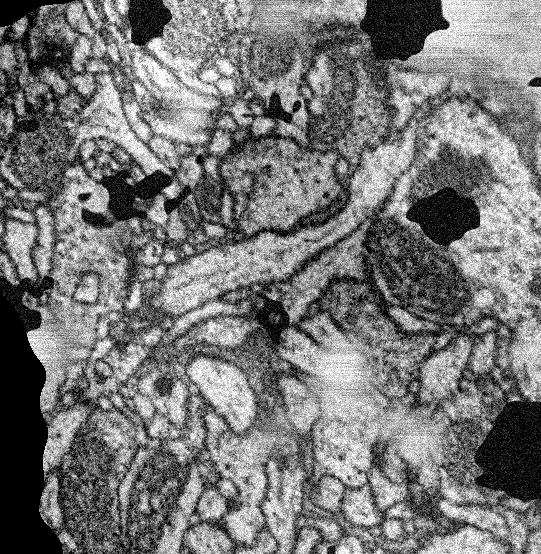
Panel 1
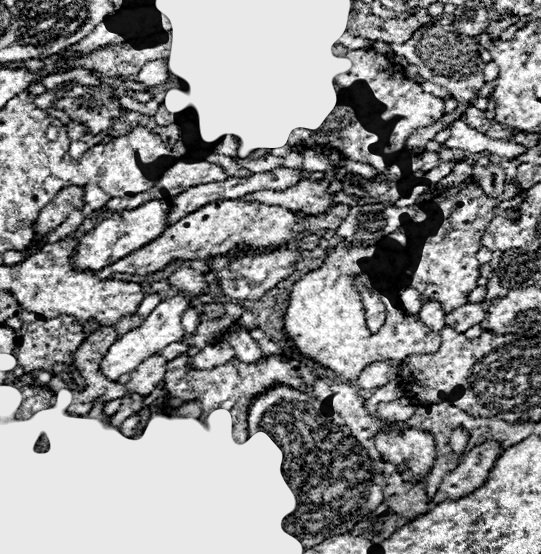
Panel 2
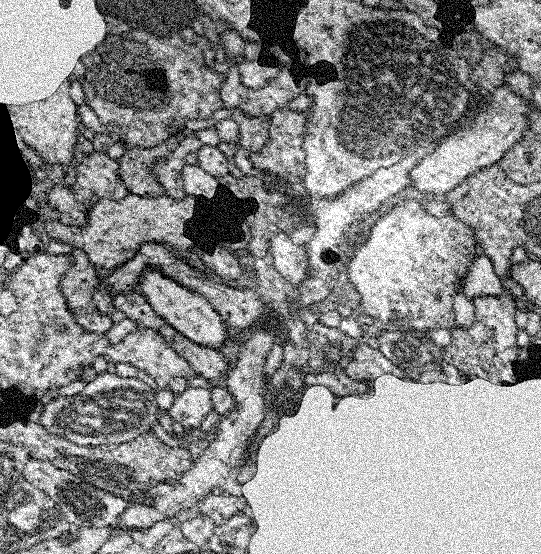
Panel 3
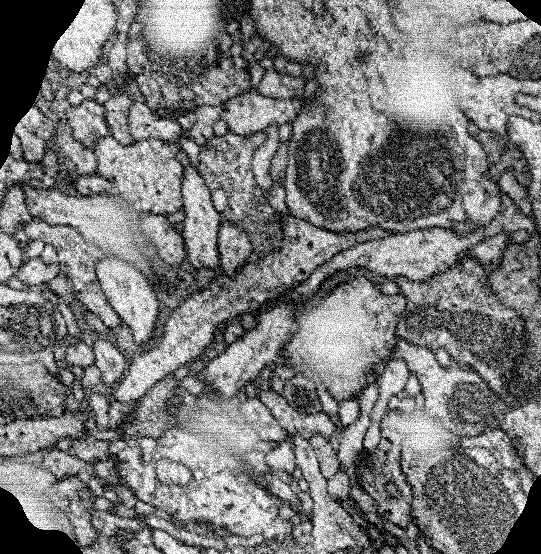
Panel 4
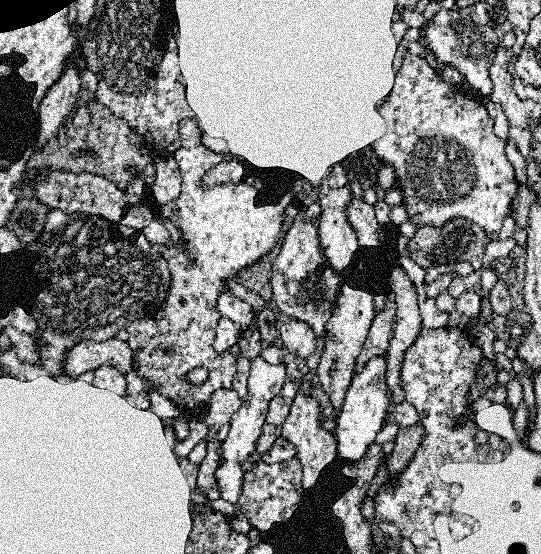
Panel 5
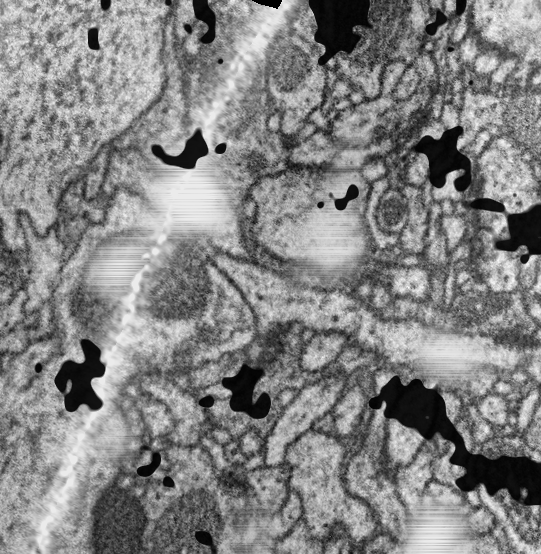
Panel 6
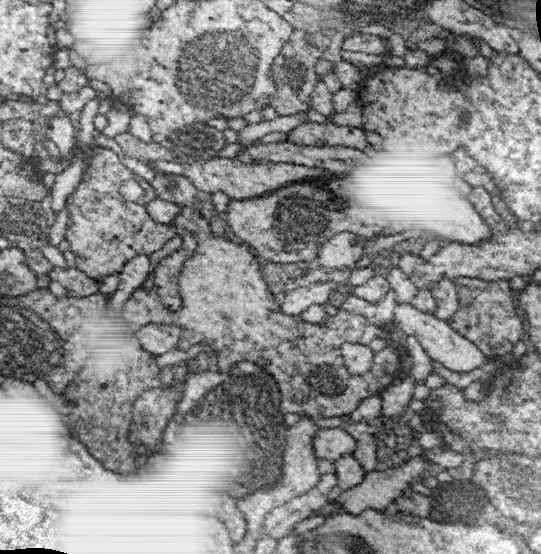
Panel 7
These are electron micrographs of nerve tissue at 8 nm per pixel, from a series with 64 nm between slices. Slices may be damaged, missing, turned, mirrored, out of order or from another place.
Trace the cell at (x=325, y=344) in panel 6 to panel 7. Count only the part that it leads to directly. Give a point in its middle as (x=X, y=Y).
(x=290, y=226)

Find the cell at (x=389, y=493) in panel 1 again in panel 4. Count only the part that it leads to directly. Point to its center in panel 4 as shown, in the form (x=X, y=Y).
(x=116, y=108)

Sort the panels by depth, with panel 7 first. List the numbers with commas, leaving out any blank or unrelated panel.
7, 5, 2, 3, 6, 4, 1

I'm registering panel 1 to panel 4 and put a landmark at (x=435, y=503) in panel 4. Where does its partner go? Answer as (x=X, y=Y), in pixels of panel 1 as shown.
(x=170, y=36)

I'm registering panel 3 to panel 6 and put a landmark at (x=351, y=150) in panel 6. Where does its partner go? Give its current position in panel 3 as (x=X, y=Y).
(x=473, y=324)

